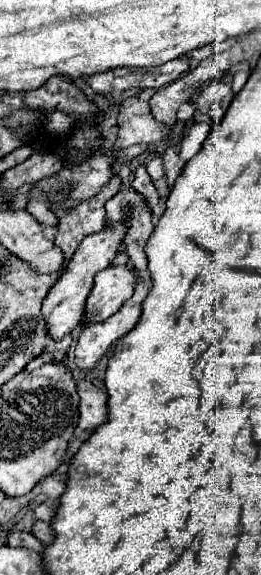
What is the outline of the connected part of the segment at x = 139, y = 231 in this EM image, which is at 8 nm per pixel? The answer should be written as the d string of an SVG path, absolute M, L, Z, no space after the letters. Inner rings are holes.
M120 191L106 203L106 211L108 223L122 221L128 225L128 233L124 237L128 257L140 277L146 281L146 285L150 285L148 257L144 253L144 247L154 231L154 217L148 203L136 191Z

